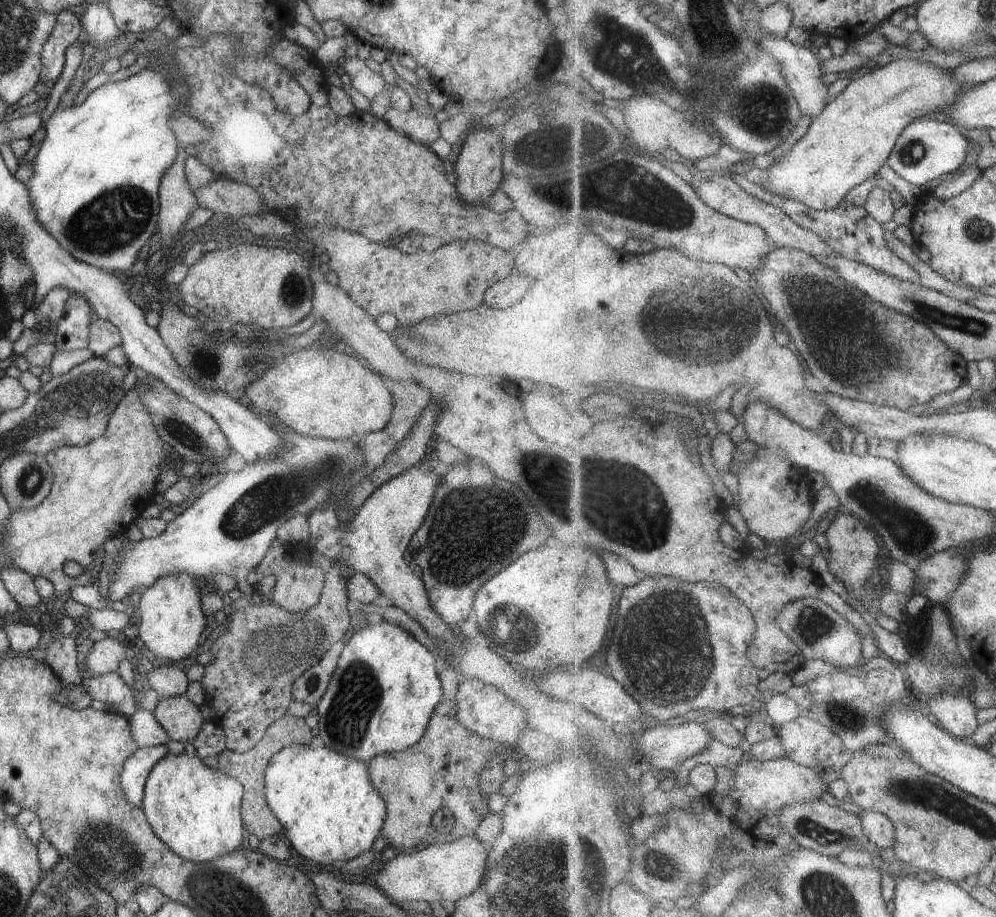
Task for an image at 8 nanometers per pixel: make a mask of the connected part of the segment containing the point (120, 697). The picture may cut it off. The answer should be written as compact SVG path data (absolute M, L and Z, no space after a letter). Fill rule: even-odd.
M116 670L102 675L84 674L80 684L93 700L115 704L116 712L130 717L135 711L132 690L123 682Z

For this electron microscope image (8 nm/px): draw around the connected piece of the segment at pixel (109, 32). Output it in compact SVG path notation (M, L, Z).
M87 4L86 10L79 13L79 19L83 30L89 35L89 44L93 42L95 46L103 46L120 35L111 13L103 4Z

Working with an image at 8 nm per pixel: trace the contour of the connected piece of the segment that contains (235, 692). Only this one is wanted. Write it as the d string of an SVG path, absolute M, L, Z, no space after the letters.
M332 563L330 570L324 573L324 583L317 604L302 614L286 612L277 605L253 605L241 608L229 616L223 634L210 646L213 662L204 666L201 686L205 691L206 704L215 714L214 720L223 729L225 746L231 752L248 751L264 735L265 729L278 718L286 714L285 709L292 701L293 681L311 665L317 664L319 657L334 642L346 637L350 626L346 597L346 581L341 578L341 569L347 569L338 563Z

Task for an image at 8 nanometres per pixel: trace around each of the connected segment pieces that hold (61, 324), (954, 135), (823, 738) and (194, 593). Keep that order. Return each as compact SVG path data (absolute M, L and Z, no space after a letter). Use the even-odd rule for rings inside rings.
M71 295L63 305L63 312L55 325L54 347L57 351L84 349L88 345L88 326L93 320L93 310L82 296Z
M939 120L913 121L900 136L896 147L888 158L888 166L901 178L909 182L915 191L929 189L937 179L955 172L967 158L969 142L956 126Z
M802 714L797 720L784 724L777 729L777 732L791 760L812 768L820 774L823 772L841 773L855 756L855 752L848 748L841 736L807 714Z
M177 573L165 574L154 580L154 583L139 591L139 634L141 642L152 652L155 658L172 660L177 663L187 657L199 644L199 634L205 628L205 618L198 593L198 584L191 575Z

